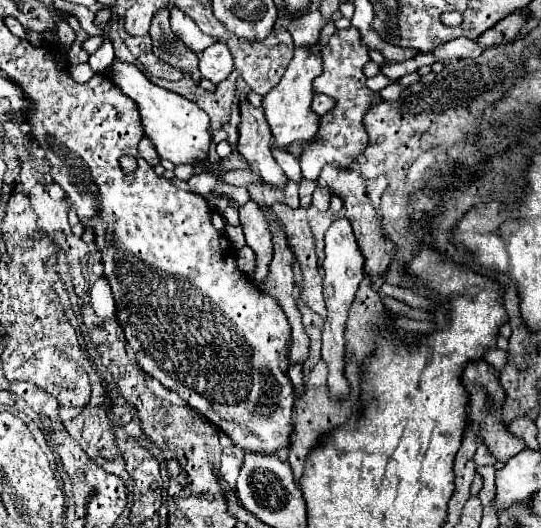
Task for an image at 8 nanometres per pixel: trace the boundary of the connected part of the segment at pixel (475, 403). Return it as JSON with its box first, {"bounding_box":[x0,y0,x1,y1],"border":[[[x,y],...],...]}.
{"bounding_box":[463,359,525,461],"border":[[[483,359],[469,363],[463,371],[463,385],[469,391],[469,419],[475,421],[479,425],[479,437],[483,439],[483,443],[487,445],[489,453],[497,459],[497,461],[507,461],[509,457],[521,453],[521,449],[525,449],[525,443],[521,437],[515,437],[503,423],[503,403],[505,403],[505,389],[499,383],[499,373],[487,365]]]}

